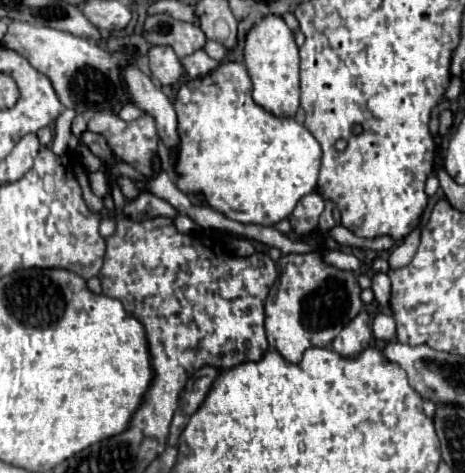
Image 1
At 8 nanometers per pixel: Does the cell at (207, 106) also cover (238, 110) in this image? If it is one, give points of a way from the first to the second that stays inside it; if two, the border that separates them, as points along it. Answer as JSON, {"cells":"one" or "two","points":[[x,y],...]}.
{"cells":"one","points":[[238,124]]}

